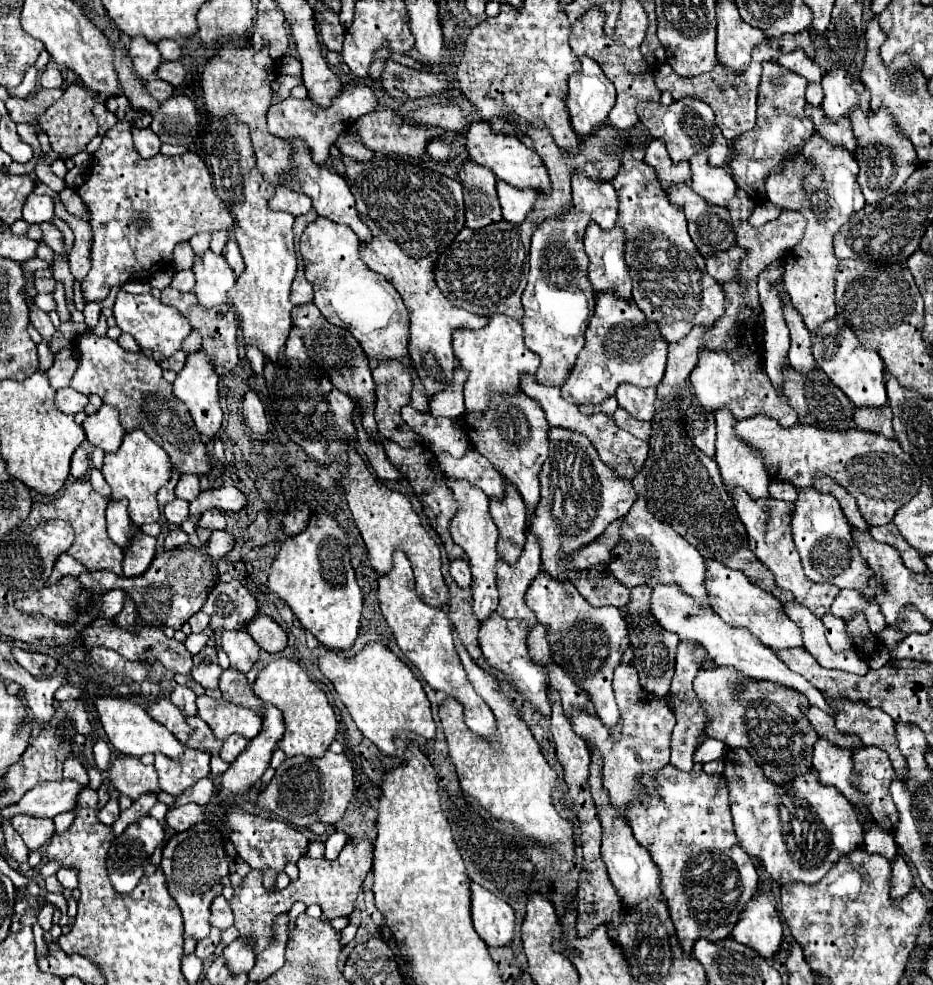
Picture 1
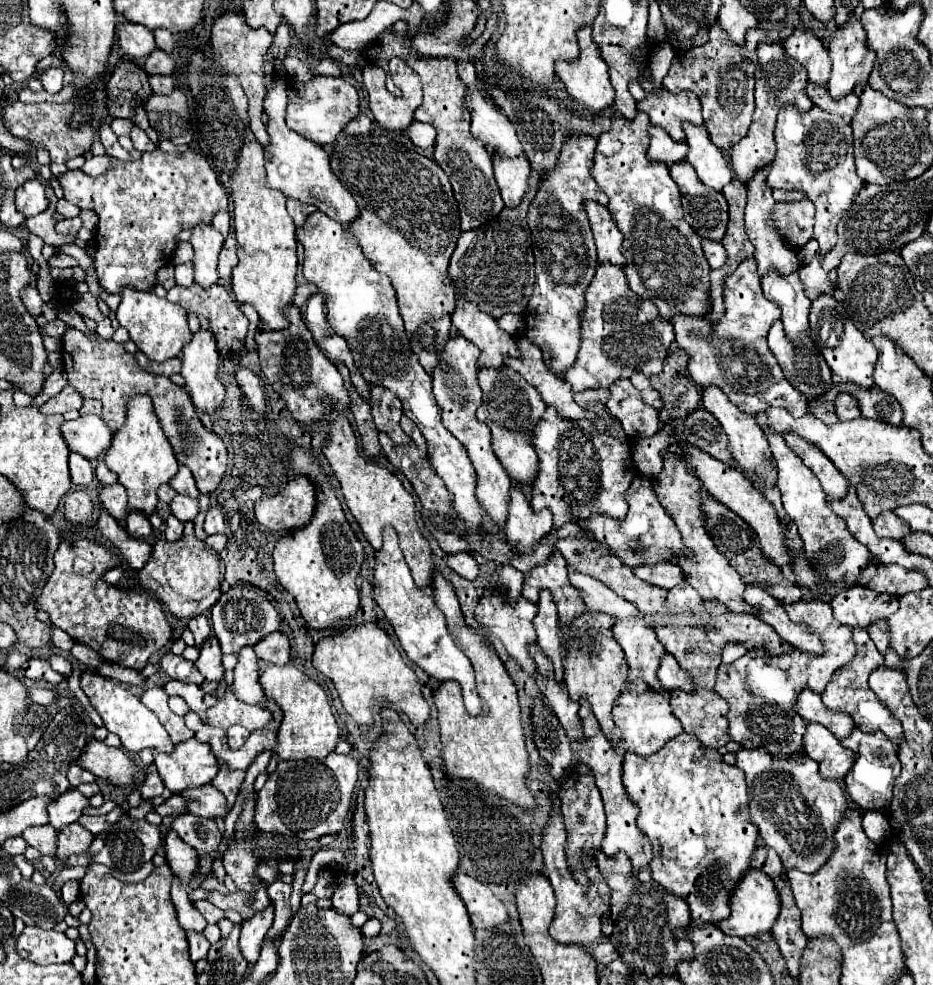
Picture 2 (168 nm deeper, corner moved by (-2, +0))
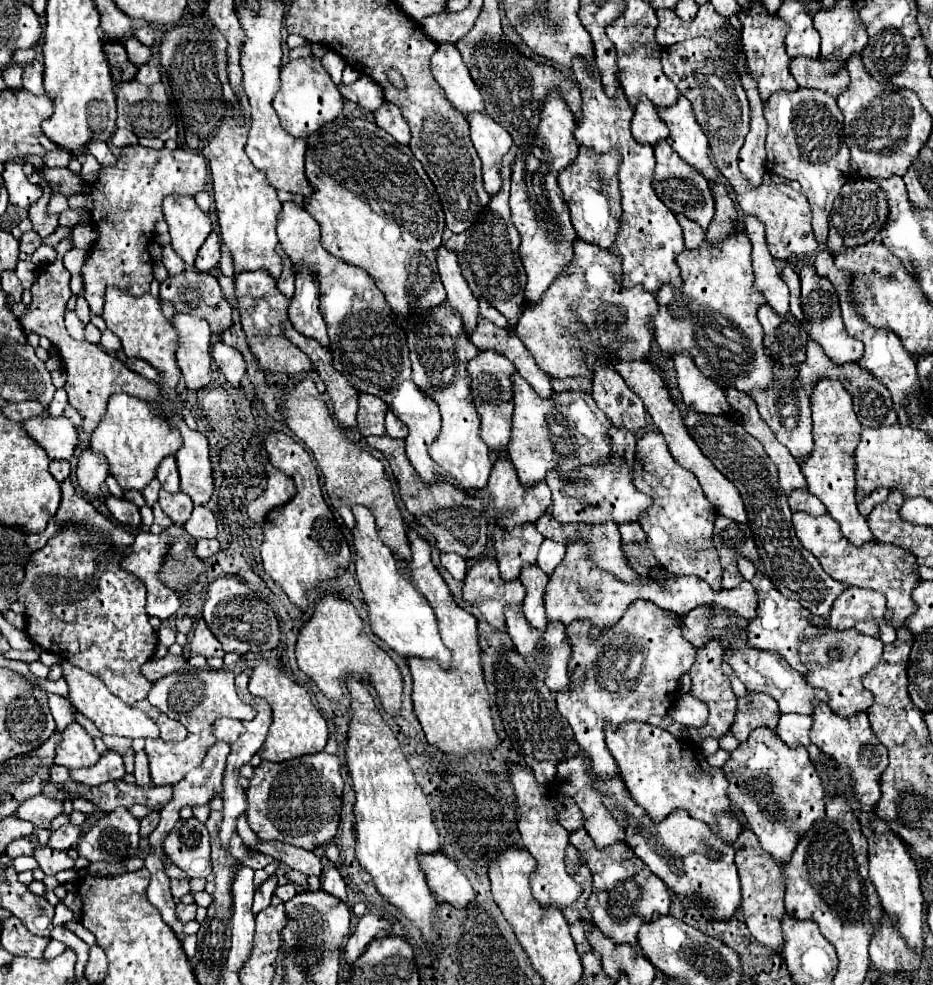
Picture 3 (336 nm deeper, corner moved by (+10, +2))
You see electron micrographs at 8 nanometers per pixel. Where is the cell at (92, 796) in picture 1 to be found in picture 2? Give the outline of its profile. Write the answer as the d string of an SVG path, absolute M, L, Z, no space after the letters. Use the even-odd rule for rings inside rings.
M67 790L65 794L61 794L49 802L49 806L47 806L49 824L57 832L61 832L65 826L77 822L83 808L87 808L87 806L89 806L89 800L79 790Z

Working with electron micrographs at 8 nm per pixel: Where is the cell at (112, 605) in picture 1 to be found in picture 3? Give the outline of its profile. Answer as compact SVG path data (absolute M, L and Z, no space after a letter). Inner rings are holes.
M107 496L107 508L109 512L115 516L117 522L121 522L123 526L129 526L129 528L137 528L141 524L141 516L139 516L139 508L125 500L125 498L115 498L115 496Z

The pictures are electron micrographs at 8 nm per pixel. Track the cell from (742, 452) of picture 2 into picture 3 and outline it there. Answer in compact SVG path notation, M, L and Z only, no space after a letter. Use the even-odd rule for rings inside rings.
M675 356L673 362L677 384L687 408L713 416L725 416L731 410L725 392L721 392L717 384L709 384L709 380L701 376L699 368L693 364L693 360L689 360L689 356Z

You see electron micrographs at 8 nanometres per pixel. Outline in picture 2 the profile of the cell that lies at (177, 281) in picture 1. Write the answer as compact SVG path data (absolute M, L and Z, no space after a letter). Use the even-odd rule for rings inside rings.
M185 262L175 266L175 280L179 286L191 286L193 284L193 264Z

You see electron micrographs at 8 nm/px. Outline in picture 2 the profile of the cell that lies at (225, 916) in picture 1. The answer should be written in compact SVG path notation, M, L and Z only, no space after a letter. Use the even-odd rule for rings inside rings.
M199 900L199 902L193 902L193 906L195 906L195 910L199 910L199 912L203 914L203 918L205 918L209 924L217 924L221 918L225 918L223 910L215 908L215 906L213 906L211 902L207 902L207 900Z

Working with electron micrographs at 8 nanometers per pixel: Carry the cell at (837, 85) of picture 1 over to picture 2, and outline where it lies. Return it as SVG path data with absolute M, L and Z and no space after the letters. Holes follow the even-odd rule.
M855 14L849 16L845 26L839 26L831 34L829 54L833 60L833 72L827 84L831 98L849 94L857 84L867 82L875 54L869 50L865 30Z

